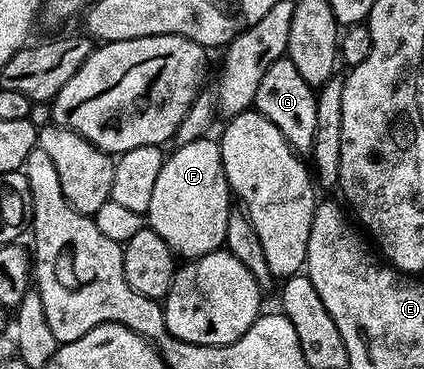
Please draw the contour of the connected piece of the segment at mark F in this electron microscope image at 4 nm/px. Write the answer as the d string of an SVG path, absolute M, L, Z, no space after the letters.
M203 137L198 140L192 140L190 143L179 145L174 149L174 153L170 153L164 160L164 165L158 173L157 182L154 183L153 198L150 199L150 207L146 214L147 224L156 234L162 236L166 240L166 245L172 249L175 256L182 259L191 259L208 254L224 245L226 235L226 223L229 222L229 215L232 212L232 192L225 177L225 169L222 167L222 157L219 142L211 137Z

